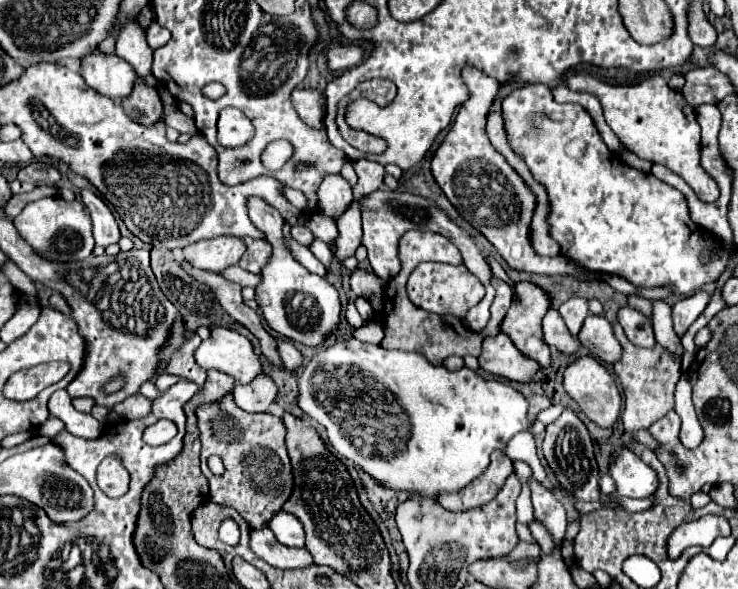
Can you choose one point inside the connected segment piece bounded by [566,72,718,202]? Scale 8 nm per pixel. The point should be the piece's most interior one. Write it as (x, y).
(655, 122)

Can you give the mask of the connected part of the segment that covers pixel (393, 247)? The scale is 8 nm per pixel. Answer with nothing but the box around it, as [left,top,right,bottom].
[360,190,494,332]

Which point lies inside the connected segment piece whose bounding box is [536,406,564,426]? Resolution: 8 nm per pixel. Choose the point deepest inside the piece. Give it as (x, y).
(548, 416)

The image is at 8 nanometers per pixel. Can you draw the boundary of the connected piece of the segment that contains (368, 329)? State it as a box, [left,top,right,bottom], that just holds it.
[354,318,384,344]

